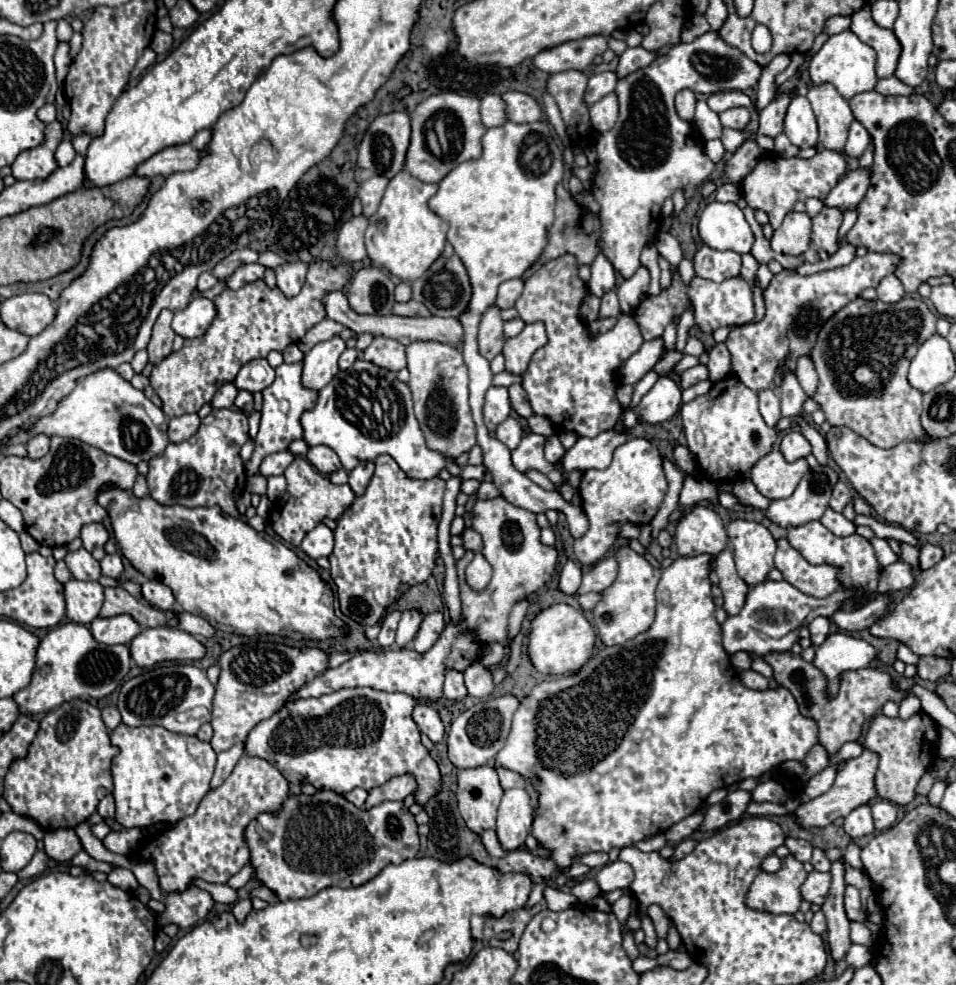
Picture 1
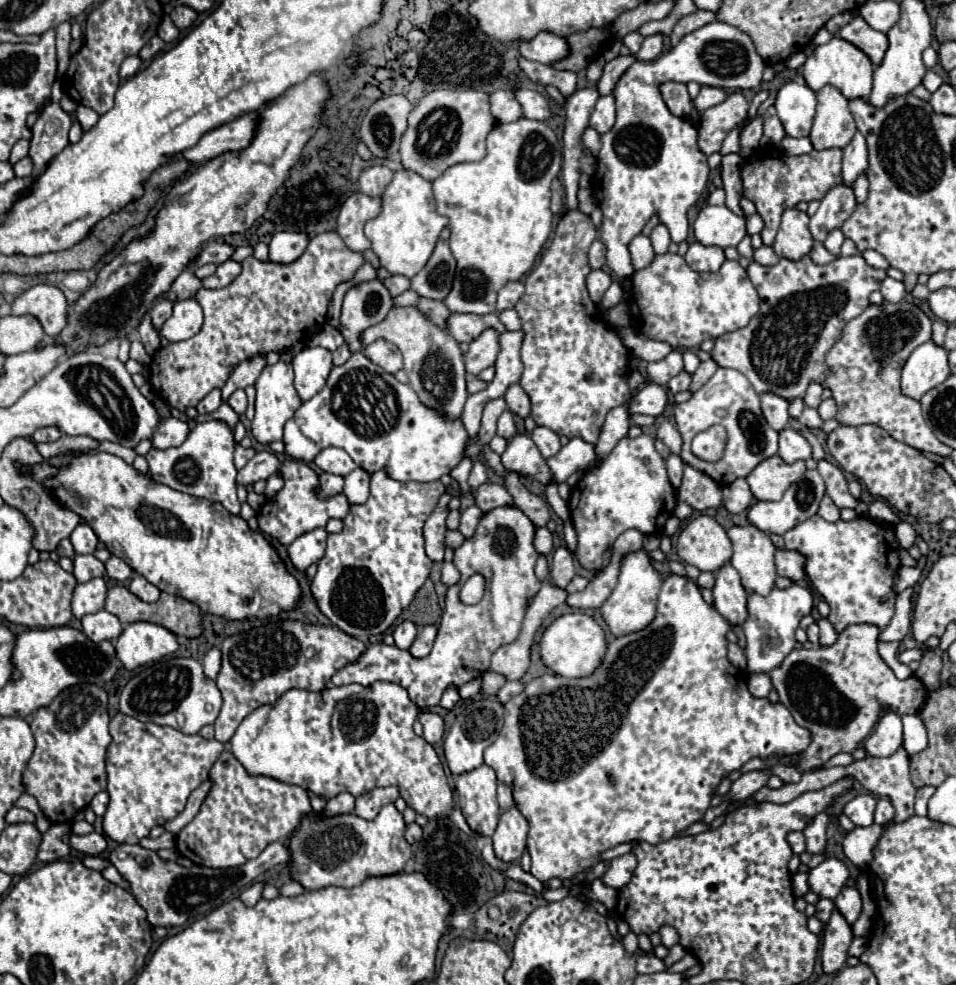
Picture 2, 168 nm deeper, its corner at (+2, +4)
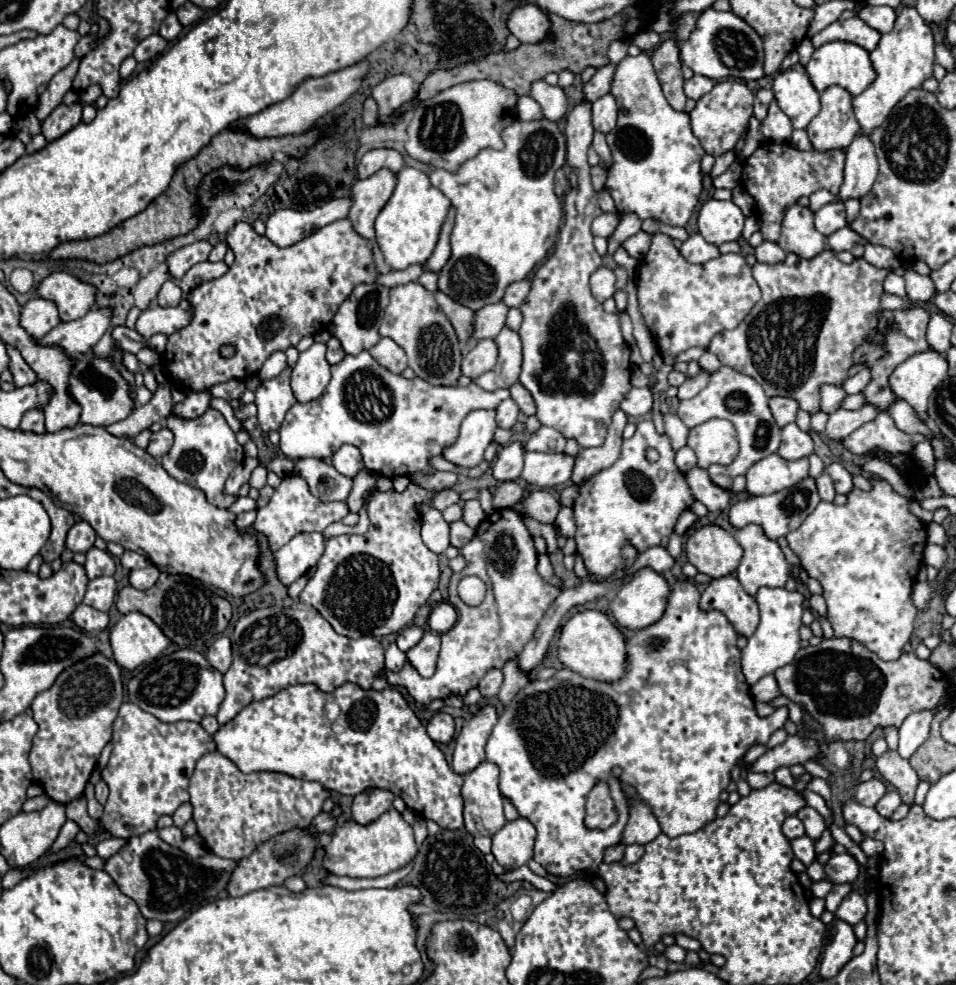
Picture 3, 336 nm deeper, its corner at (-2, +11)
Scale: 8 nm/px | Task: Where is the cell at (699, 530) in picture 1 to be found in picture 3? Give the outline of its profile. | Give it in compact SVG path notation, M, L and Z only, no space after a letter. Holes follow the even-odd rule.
M708 524L698 528L686 542L688 562L698 568L698 572L720 578L736 572L742 560L742 548L734 536L720 526Z

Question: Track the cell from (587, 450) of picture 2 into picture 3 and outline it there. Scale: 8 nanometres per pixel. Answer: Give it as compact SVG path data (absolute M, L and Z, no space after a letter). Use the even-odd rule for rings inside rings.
M526 452L522 478L538 488L554 488L570 480L574 458L564 454Z

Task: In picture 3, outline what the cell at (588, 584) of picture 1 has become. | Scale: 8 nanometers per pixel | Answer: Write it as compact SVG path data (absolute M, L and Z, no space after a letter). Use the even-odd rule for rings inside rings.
M516 660L506 662L502 672L504 672L504 682L502 682L502 688L498 692L498 698L506 706L512 700L512 696L516 696L516 692L520 692L520 688L524 688L524 684L528 684L528 676L518 670Z

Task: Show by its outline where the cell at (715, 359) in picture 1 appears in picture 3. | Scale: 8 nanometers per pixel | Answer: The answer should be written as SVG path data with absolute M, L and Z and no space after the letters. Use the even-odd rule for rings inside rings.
M700 372L694 378L686 378L686 382L678 388L678 400L688 400L688 398L696 396L708 384L708 380L710 380L710 374L706 374L706 372Z

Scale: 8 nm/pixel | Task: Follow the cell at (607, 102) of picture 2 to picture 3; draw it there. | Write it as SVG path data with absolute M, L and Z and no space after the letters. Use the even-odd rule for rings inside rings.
M606 94L592 104L592 126L596 132L608 134L616 126L616 116L618 104L612 94Z

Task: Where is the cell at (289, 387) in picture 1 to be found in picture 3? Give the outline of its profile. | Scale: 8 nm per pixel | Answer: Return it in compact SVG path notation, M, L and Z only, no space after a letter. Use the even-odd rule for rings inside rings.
M284 368L278 376L262 382L256 390L258 422L264 432L278 430L288 408L296 404L290 386L290 368Z

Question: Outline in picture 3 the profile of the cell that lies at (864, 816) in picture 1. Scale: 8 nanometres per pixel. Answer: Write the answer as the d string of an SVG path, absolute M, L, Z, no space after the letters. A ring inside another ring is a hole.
M872 778L872 780L868 780L868 782L860 782L860 784L858 784L854 798L856 798L860 804L864 804L864 806L874 806L874 804L886 794L886 790L888 790L888 788L886 788L886 784L884 784L882 780Z

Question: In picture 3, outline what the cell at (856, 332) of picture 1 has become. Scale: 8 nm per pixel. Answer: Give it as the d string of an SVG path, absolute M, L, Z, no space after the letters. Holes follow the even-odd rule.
M912 306L908 310L902 310L902 312L892 312L892 310L884 310L880 314L880 324L878 324L878 330L884 330L886 328L886 340L884 344L872 344L870 340L864 342L860 348L856 348L854 352L854 362L864 362L866 366L872 368L872 380L870 384L864 388L864 396L866 396L866 402L870 404L876 404L880 410L888 408L896 396L892 394L890 386L888 386L888 376L892 374L892 370L902 364L906 358L910 358L912 354L916 352L926 352L930 350L928 342L926 342L926 324L928 324L928 312L918 308L918 306Z

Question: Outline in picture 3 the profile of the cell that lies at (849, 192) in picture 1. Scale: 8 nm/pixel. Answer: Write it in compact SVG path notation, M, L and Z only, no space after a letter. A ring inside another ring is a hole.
M840 200L820 208L814 214L814 218L816 218L816 230L820 234L824 234L824 236L834 234L836 230L840 230L840 228L844 228L848 224L846 222L846 212L844 212L844 204Z

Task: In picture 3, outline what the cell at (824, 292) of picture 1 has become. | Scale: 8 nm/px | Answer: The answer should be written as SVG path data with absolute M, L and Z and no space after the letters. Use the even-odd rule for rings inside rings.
M824 250L810 260L788 254L786 260L778 264L756 262L752 272L762 290L760 302L734 330L724 330L714 336L708 350L716 354L724 366L752 376L770 398L794 398L802 410L816 414L820 410L820 386L842 386L848 378L850 366L854 364L852 352L876 332L876 312L882 310L882 282L888 276L888 270L868 264L864 258L856 258L852 264L842 264L830 250Z

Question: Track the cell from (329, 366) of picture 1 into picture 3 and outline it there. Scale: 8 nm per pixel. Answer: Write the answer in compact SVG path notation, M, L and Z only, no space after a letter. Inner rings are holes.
M314 342L300 354L292 368L292 390L298 402L316 400L330 382L330 364L326 362L326 344Z

